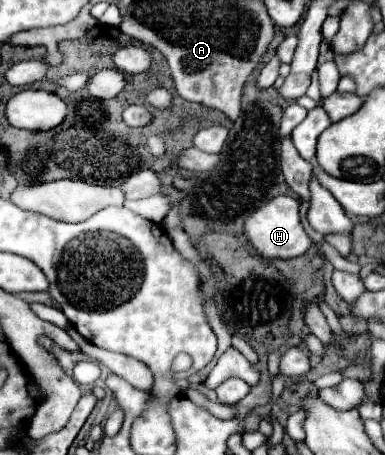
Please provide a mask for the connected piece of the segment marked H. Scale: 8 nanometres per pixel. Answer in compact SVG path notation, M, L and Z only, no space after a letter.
M278 195L258 209L254 209L246 221L244 221L244 235L250 241L250 245L256 249L256 253L264 259L292 259L298 255L304 255L308 247L312 245L312 239L302 229L300 217L298 217L300 201L290 195Z

